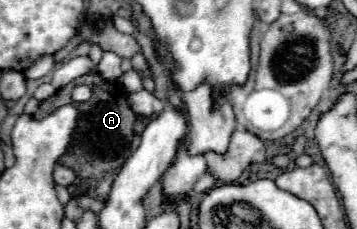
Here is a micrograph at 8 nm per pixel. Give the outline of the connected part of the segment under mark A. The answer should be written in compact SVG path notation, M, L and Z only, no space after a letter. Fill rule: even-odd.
M95 72L93 74L85 74L85 76L77 78L77 80L73 80L65 88L57 90L57 94L53 94L45 102L41 102L35 118L45 118L51 112L55 112L59 106L65 106L65 104L73 104L79 110L79 132L81 132L79 136L83 136L83 140L89 140L89 146L87 144L81 144L79 152L65 154L65 156L59 158L59 162L63 166L71 168L75 172L75 176L79 180L83 180L83 182L75 182L73 186L77 186L85 194L91 188L91 184L87 184L89 180L101 180L105 174L111 174L111 172L119 170L125 164L125 160L129 158L129 154L131 154L131 138L133 138L135 114L133 114L133 110L127 104L127 94L117 84L105 82ZM79 84L87 84L93 90L93 96L91 96L89 102L77 104L77 102L71 100L71 92Z

